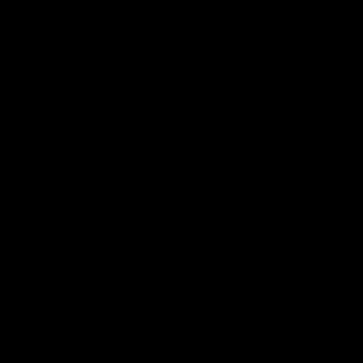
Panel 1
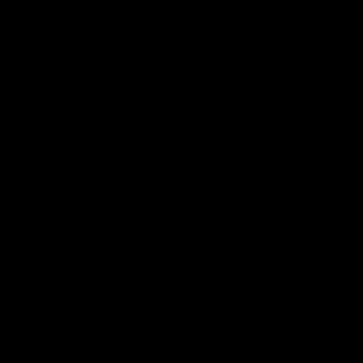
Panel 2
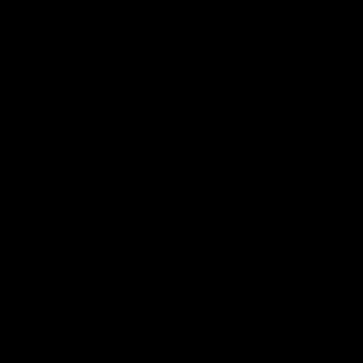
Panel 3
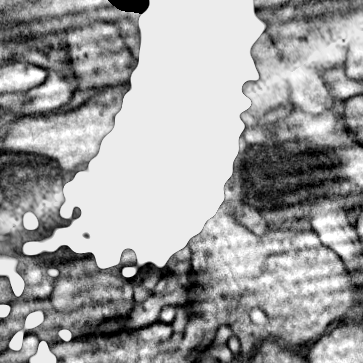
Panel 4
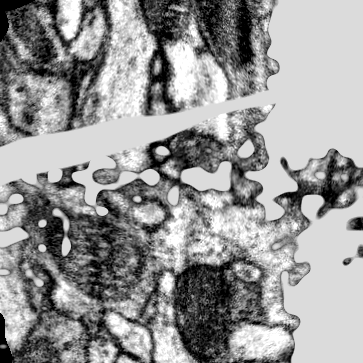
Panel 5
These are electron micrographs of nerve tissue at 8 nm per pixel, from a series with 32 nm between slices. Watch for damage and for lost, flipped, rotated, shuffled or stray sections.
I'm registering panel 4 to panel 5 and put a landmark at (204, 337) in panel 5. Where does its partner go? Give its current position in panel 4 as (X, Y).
(311, 174)

